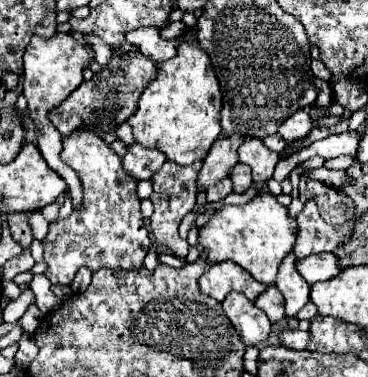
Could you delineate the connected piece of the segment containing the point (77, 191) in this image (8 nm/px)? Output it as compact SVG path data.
M55 33L51 39L43 39L33 35L31 43L25 49L23 61L25 61L25 89L23 95L29 103L29 115L35 121L37 129L39 129L39 151L43 153L45 161L49 163L49 167L53 171L57 171L65 181L67 181L67 189L69 189L69 197L73 207L79 207L79 203L83 203L83 187L79 183L79 177L75 175L75 171L71 167L67 167L67 163L61 161L59 153L61 153L61 133L53 127L53 123L47 119L47 113L57 107L61 101L65 101L81 83L83 83L83 69L89 67L89 59L95 59L95 53L91 47L75 41L75 37L67 35L67 33Z

